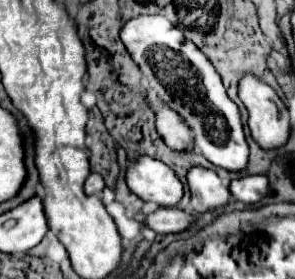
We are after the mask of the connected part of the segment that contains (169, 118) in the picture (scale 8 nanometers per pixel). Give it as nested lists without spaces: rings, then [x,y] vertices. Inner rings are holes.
[[[153,95],[147,97],[147,103],[157,117],[155,121],[157,133],[161,135],[165,145],[175,151],[185,151],[185,149],[191,151],[195,147],[195,141],[193,141],[193,131],[187,127],[185,119],[177,111],[173,111],[169,105],[157,101]]]

